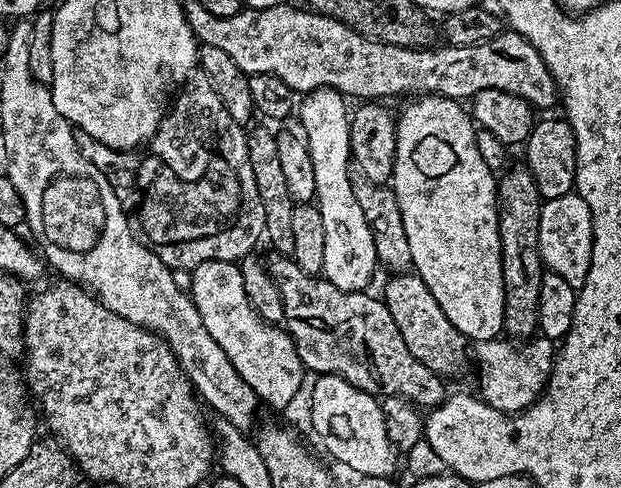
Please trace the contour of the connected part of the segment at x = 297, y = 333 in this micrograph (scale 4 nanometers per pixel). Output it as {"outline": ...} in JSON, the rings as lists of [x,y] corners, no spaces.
{"outline":[[[277,252],[271,253],[271,258],[265,259],[268,272],[274,278],[276,288],[280,288],[280,300],[284,300],[284,329],[290,334],[295,342],[296,352],[300,360],[303,362],[305,369],[315,374],[335,374],[344,380],[348,380],[348,384],[352,384],[356,388],[360,388],[364,392],[373,394],[375,398],[381,400],[383,398],[393,398],[395,395],[399,398],[407,398],[419,408],[433,408],[442,405],[448,397],[448,389],[444,383],[443,375],[438,374],[432,368],[428,368],[424,364],[420,364],[420,360],[416,360],[416,356],[412,356],[412,352],[408,352],[408,344],[404,344],[404,336],[400,336],[400,328],[396,328],[396,320],[392,320],[392,312],[388,312],[385,301],[381,297],[373,298],[370,292],[359,292],[356,290],[341,290],[336,288],[336,284],[332,284],[324,276],[311,276],[303,272],[300,264],[294,262],[293,257],[283,256]]]}

